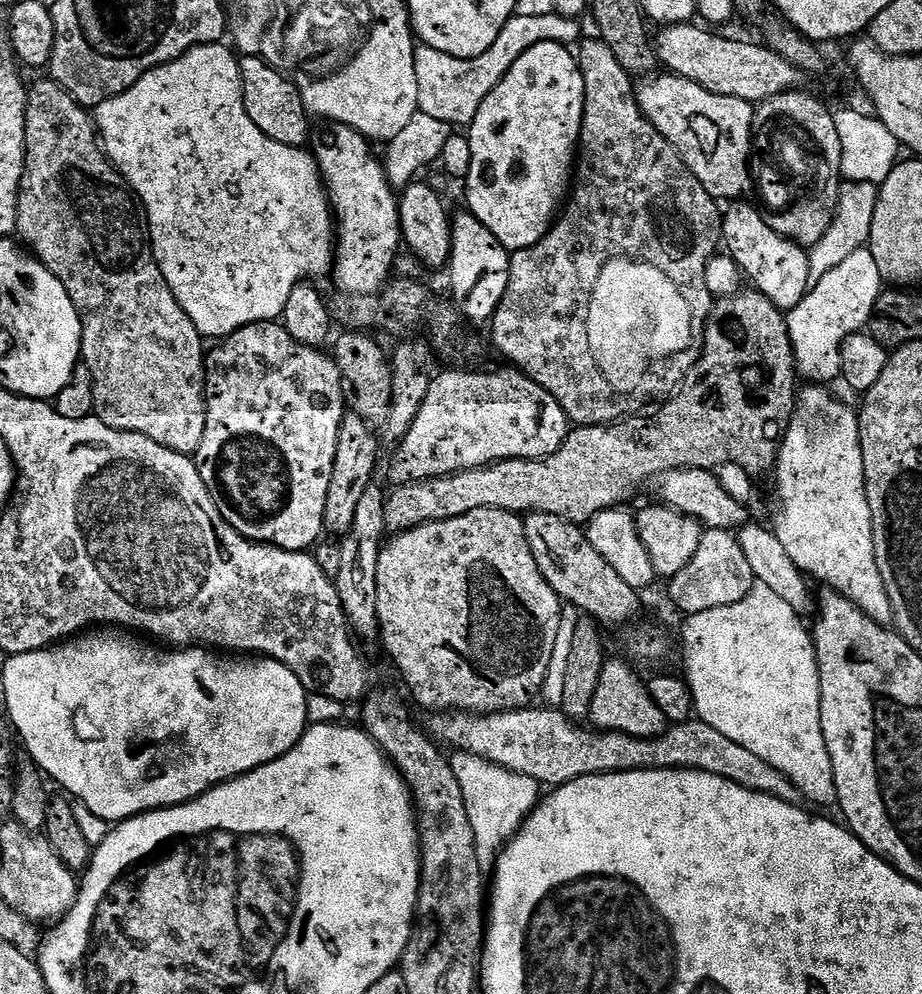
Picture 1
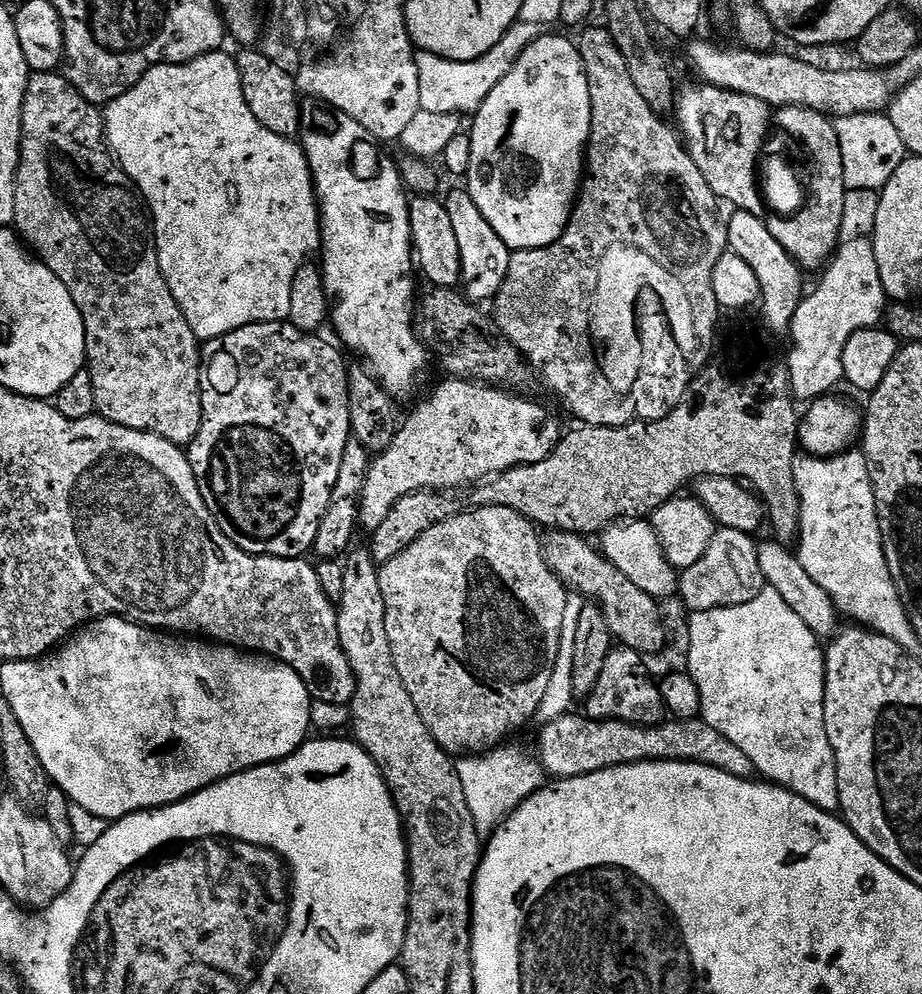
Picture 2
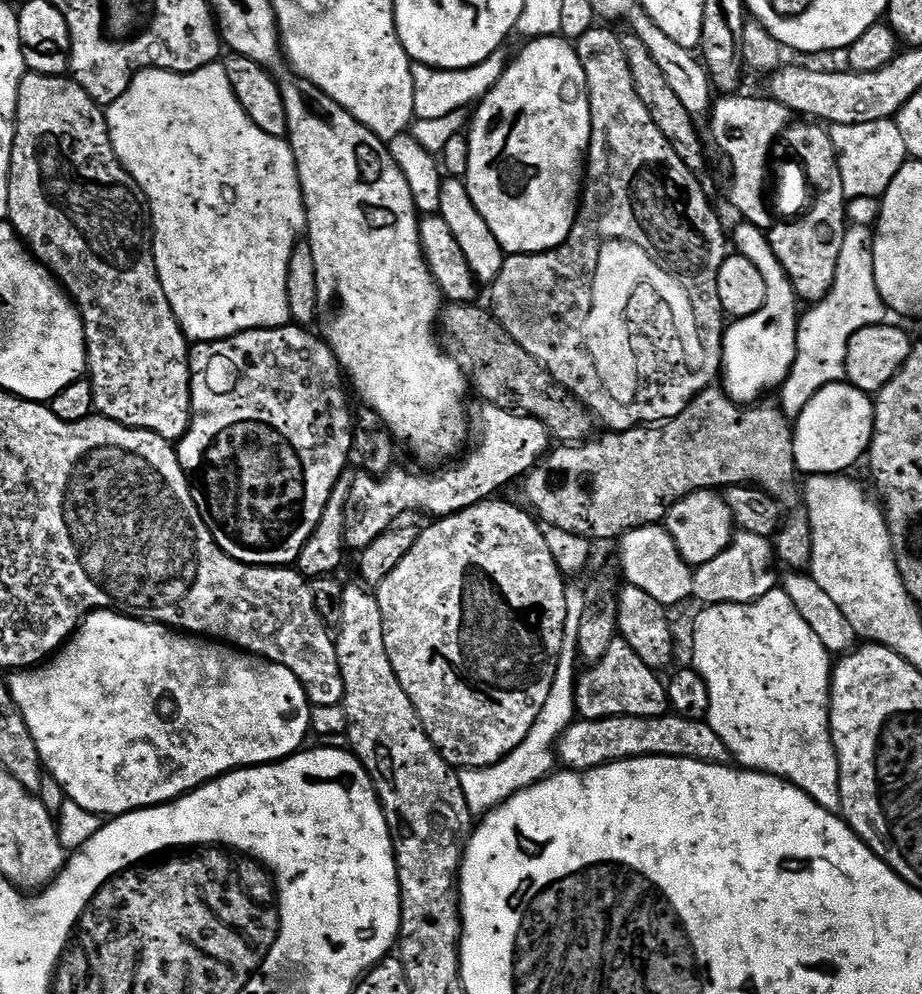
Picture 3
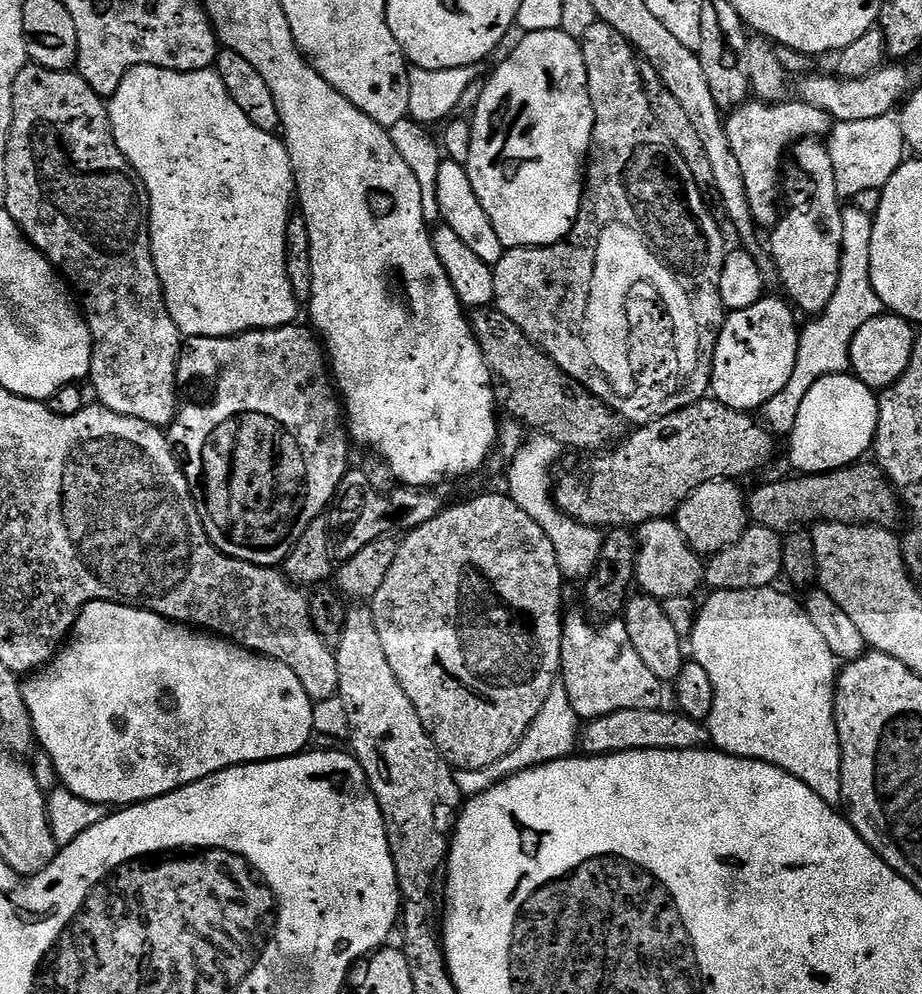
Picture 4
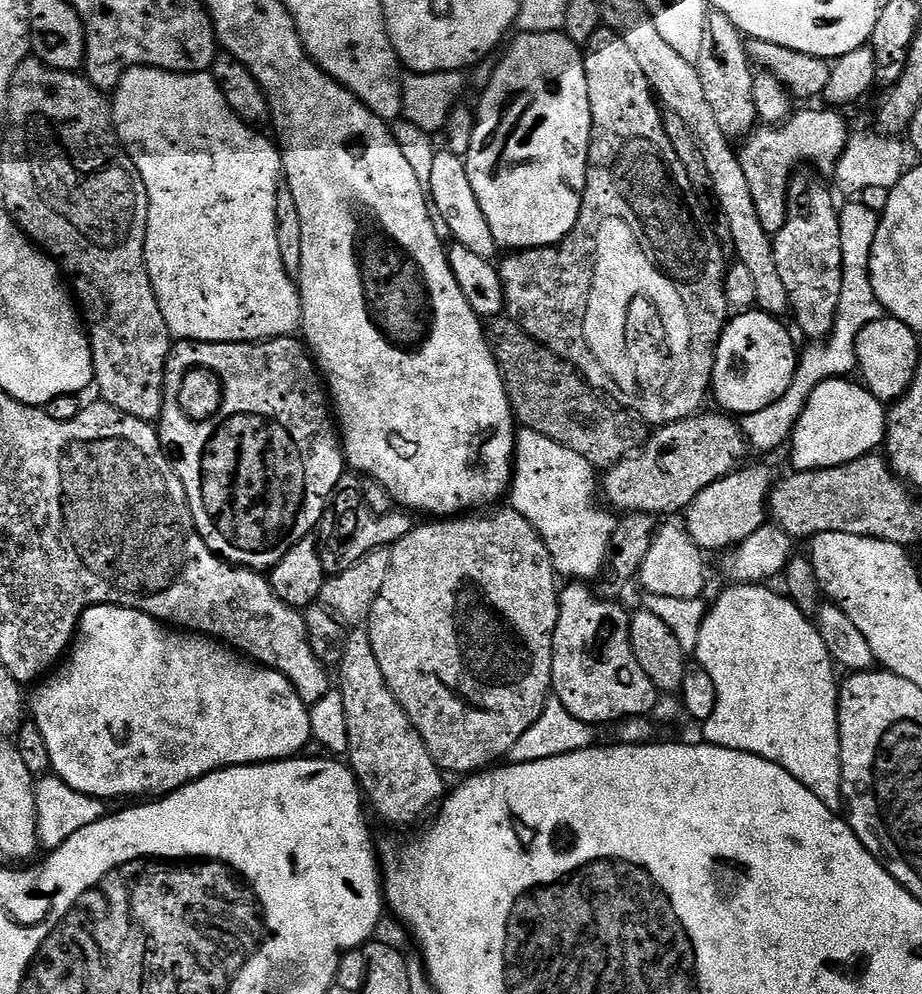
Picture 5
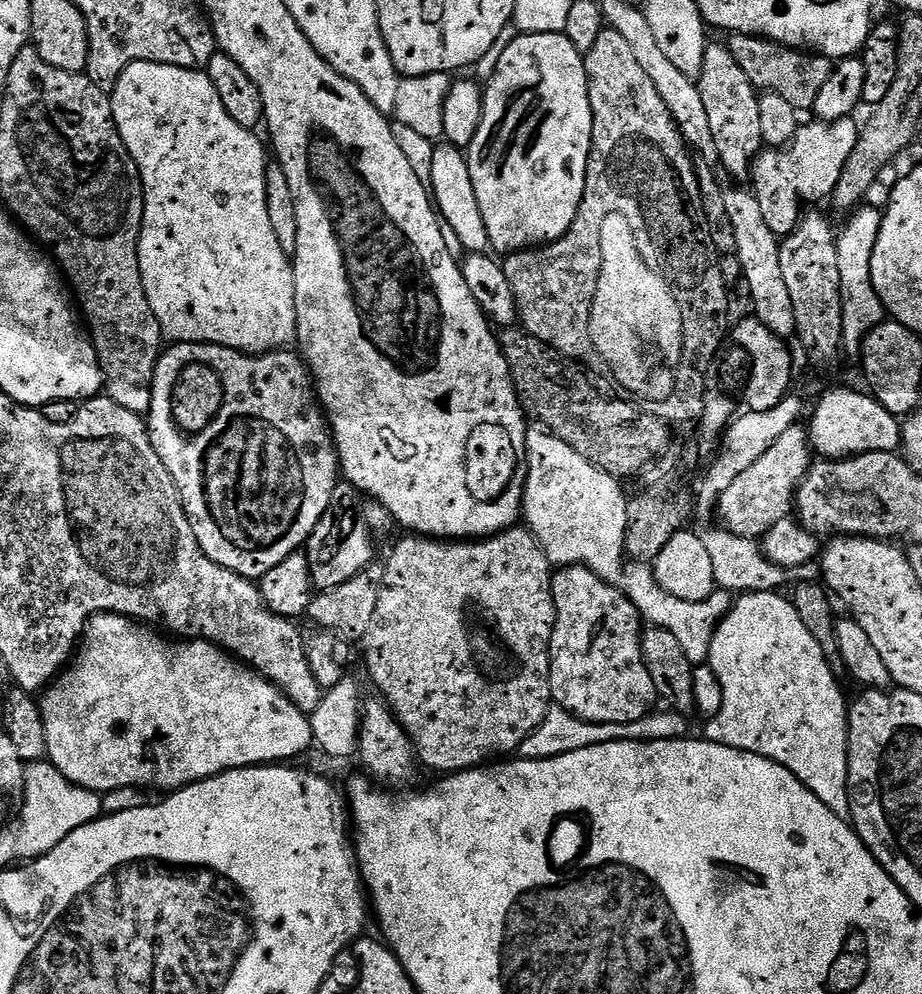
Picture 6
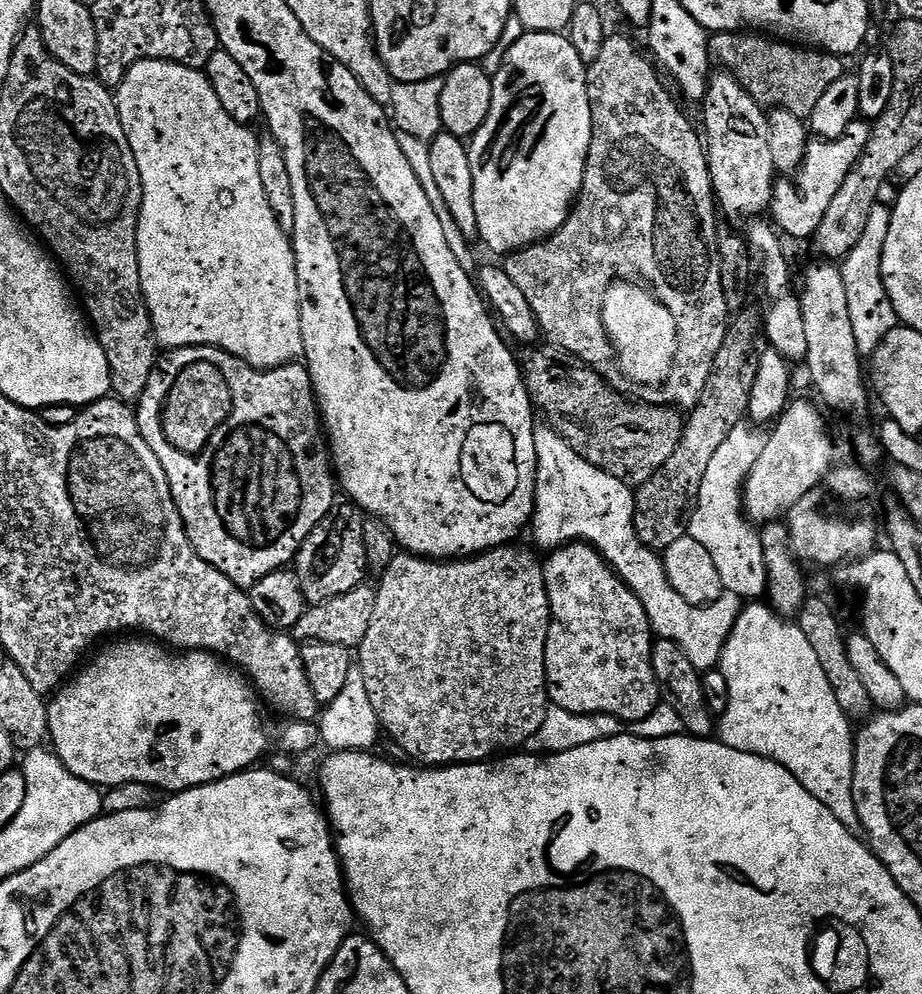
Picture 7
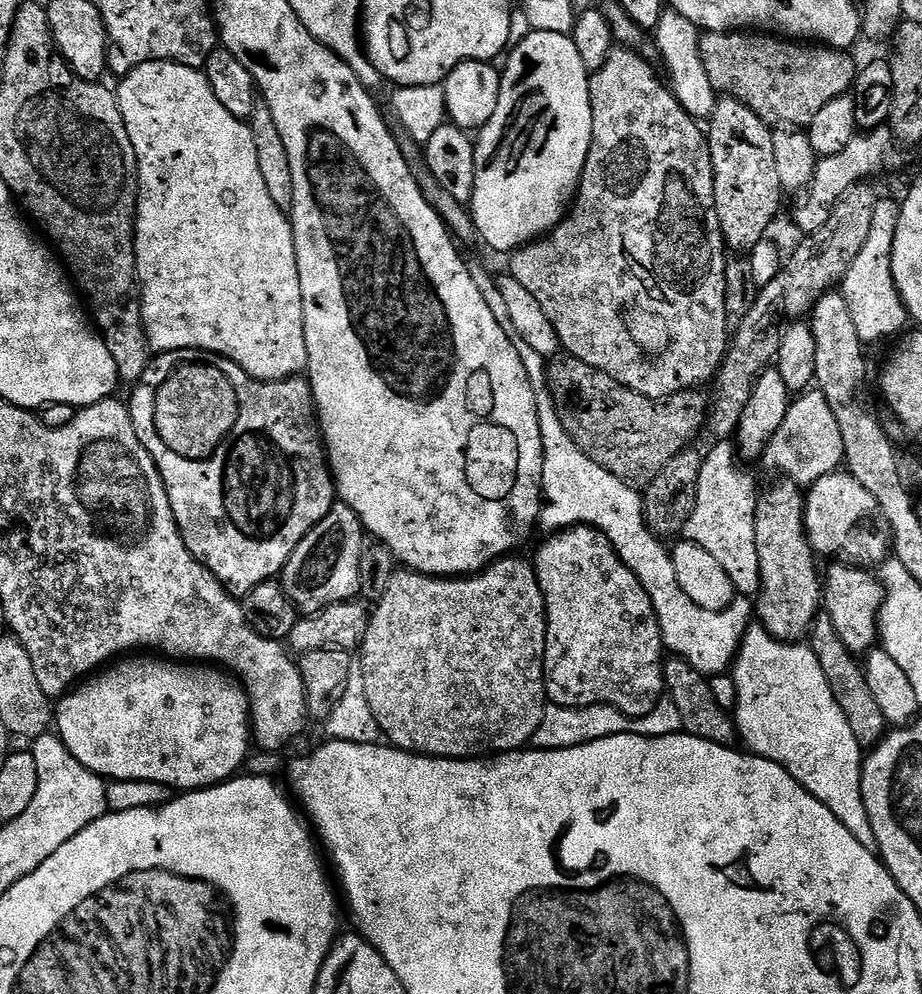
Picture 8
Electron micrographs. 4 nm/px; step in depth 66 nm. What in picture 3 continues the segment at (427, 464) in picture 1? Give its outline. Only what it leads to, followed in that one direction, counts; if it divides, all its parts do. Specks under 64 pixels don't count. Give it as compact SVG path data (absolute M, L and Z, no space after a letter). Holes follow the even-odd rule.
M480 402L477 405L470 412L470 432L474 442L476 438L476 445L472 449L469 447L457 464L441 472L432 472L429 476L400 466L393 466L384 476L353 475L350 498L344 507L344 543L349 549L363 550L370 546L378 534L407 517L404 516L407 512L425 512L432 516L428 518L443 518L480 504L483 500L493 499L503 493L500 491L507 484L514 483L516 479L517 483L544 459L550 448L550 437L546 426L542 426L538 418L525 416L519 410L499 408L497 404Z

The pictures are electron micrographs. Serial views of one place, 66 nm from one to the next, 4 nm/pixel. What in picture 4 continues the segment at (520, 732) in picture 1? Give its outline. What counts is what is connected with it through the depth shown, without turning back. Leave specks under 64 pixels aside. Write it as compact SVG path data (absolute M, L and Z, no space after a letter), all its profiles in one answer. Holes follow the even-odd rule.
M620 710L597 720L587 721L580 733L579 747L589 756L609 756L615 752L634 750L691 752L703 749L709 743L708 730L703 723L692 720L676 710L664 711Z

